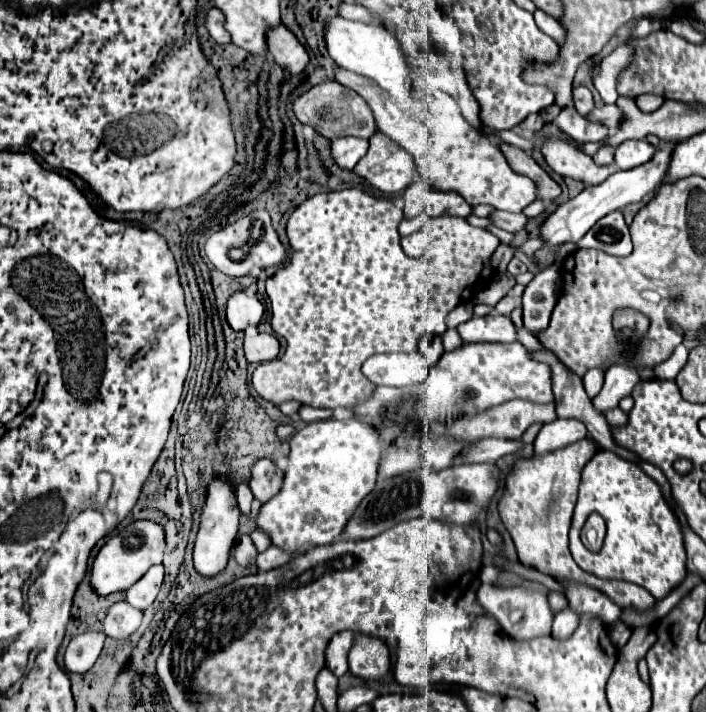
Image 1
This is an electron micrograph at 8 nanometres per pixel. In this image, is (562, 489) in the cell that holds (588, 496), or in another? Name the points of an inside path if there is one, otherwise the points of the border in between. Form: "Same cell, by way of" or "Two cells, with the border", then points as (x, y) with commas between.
Two cells, with the border (597, 450), (594, 457), (585, 464), (581, 472), (578, 498), (576, 499), (570, 534), (568, 535), (569, 548), (575, 562), (583, 570), (597, 576)

